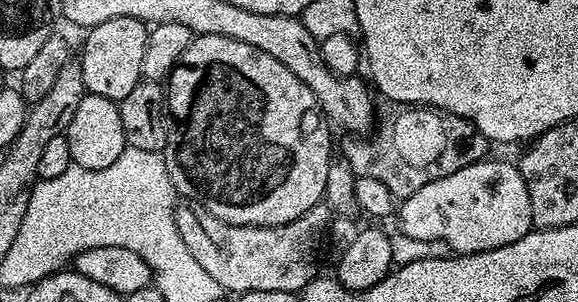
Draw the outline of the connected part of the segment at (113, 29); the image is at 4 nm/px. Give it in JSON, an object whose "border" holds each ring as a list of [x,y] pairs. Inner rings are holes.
{"border":[[[130,16],[100,22],[87,31],[84,47],[78,50],[84,89],[119,104],[142,81],[142,56],[146,52],[149,27]]]}

